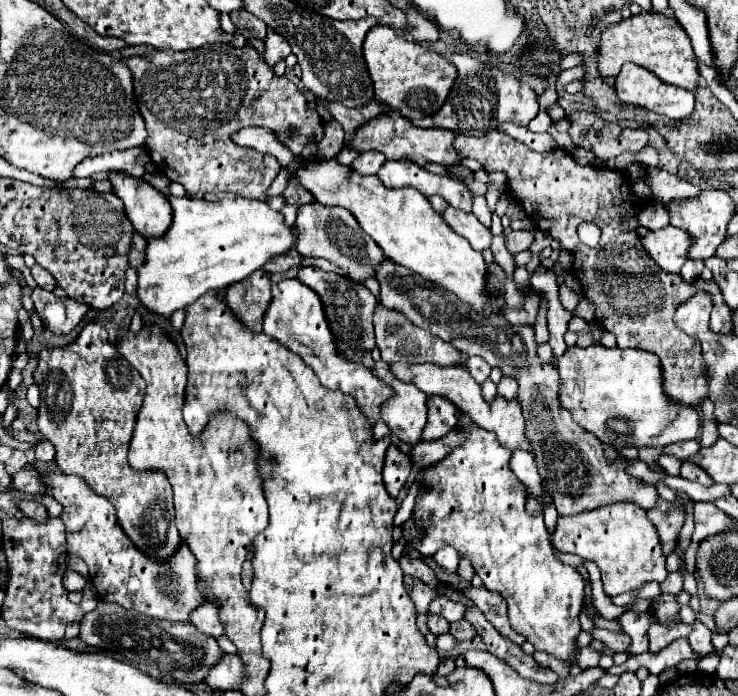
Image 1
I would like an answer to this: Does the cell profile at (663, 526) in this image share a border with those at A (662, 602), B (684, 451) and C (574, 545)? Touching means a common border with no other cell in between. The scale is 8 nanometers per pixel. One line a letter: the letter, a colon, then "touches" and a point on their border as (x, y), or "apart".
A: apart
B: apart
C: touches (657, 533)

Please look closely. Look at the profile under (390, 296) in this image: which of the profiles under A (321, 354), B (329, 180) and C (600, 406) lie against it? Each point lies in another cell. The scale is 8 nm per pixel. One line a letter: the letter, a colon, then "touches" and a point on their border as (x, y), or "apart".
A: apart
B: touches (443, 288)
C: touches (573, 418)

